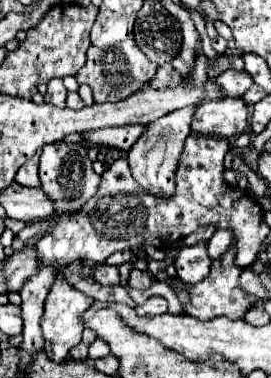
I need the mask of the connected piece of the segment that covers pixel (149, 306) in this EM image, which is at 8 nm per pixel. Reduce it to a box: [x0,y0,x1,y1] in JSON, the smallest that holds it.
[136,296,168,316]

